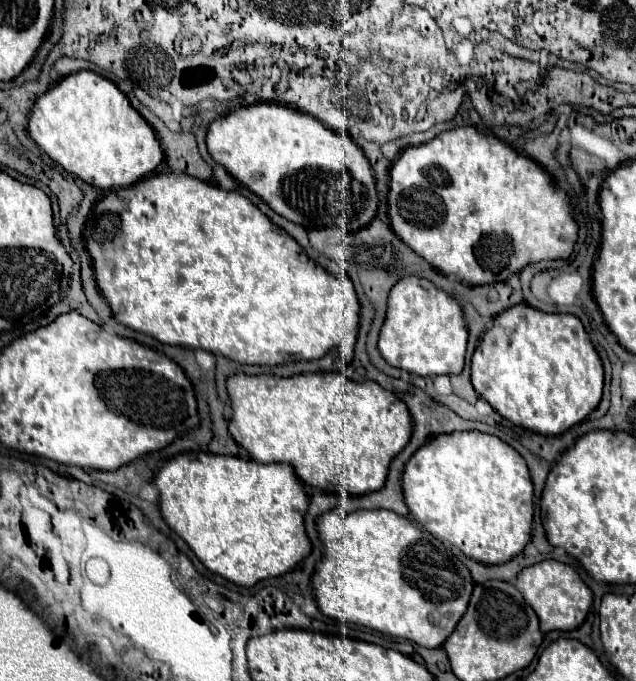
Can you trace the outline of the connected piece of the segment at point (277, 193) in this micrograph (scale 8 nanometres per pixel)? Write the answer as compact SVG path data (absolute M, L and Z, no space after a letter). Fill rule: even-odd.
M279 103L239 107L209 125L207 149L275 213L305 229L339 227L355 233L355 229L369 225L377 213L375 173L363 149L347 133L335 133L293 107ZM347 163L367 163L367 189Z

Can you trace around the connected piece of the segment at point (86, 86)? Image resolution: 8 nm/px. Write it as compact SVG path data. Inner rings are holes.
M79 71L63 77L47 93L43 93L31 111L29 117L29 135L31 139L65 171L87 181L97 189L117 189L129 187L153 173L163 161L163 147L155 137L155 131L149 123L129 105L129 99L117 89L117 85L93 71Z

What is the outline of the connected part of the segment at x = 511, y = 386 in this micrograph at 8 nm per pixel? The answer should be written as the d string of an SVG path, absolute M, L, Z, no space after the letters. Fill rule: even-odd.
M521 303L493 319L493 327L483 335L481 345L475 349L471 381L477 395L489 401L491 407L513 425L541 435L559 435L581 423L599 405L603 393L603 363L579 317L543 313Z

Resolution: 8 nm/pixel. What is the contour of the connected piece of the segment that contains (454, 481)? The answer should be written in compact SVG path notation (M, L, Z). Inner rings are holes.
M479 431L433 437L407 461L401 483L411 517L479 563L507 563L533 539L533 481L525 459L499 437Z

